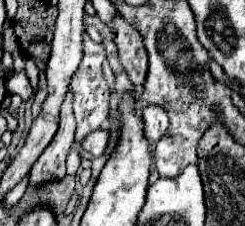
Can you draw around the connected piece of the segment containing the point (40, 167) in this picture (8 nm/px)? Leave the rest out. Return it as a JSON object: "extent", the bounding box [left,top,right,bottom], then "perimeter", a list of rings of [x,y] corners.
{"extent":[29,88,75,184],"perimeter":[[[69,88],[61,106],[59,130],[39,160],[33,164],[29,172],[31,184],[41,184],[53,178],[65,176],[65,156],[75,142],[75,118],[73,118],[73,90]]]}

